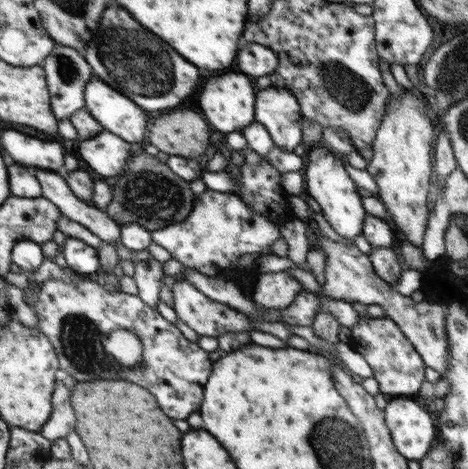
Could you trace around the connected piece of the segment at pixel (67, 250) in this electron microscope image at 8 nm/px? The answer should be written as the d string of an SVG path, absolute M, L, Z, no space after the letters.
M68 237L62 250L68 269L79 274L81 277L92 277L101 264L98 264L98 254L89 243L82 239Z

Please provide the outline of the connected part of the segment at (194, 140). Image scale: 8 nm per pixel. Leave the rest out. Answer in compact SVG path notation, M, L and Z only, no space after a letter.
M178 110L157 118L148 135L150 144L160 151L192 160L202 156L210 144L208 122L192 110Z

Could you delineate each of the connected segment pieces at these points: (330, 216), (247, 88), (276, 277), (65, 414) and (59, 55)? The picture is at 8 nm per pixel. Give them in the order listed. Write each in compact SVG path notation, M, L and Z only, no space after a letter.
M322 143L314 145L308 153L305 195L316 200L326 221L341 237L355 239L362 235L367 213L362 205L363 196L360 188L350 179L350 175L344 169L346 164L338 157L338 153L334 156L334 153Z
M228 72L206 80L202 94L198 98L198 104L206 114L206 118L210 118L212 126L216 126L220 132L229 133L234 130L241 131L254 122L254 96L256 96L256 90L250 84L248 76L240 72Z
M288 271L260 274L248 295L262 310L280 310L302 290L302 284Z
M62 384L58 386L58 394L54 394L54 418L46 422L46 430L38 432L51 443L59 438L66 438L76 426L76 414L70 406L70 390Z
M58 44L41 65L53 94L53 110L58 122L85 108L85 86L93 70L88 61L72 47Z

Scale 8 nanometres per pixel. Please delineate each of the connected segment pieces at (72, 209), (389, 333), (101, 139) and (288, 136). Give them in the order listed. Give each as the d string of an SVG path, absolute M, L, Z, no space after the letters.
M30 167L39 180L42 189L41 197L50 199L69 220L84 226L90 233L100 237L104 243L121 242L120 225L104 211L88 206L78 199L70 190L62 172Z
M380 316L379 319L360 318L351 331L352 339L348 343L368 360L373 377L379 382L379 390L384 394L414 397L425 381L424 369L427 366L399 326L386 316Z
M103 130L96 137L80 141L77 156L96 174L111 181L128 168L130 144L117 134Z
M269 86L258 91L257 121L266 127L280 150L293 152L302 140L304 120L297 98L283 88Z

